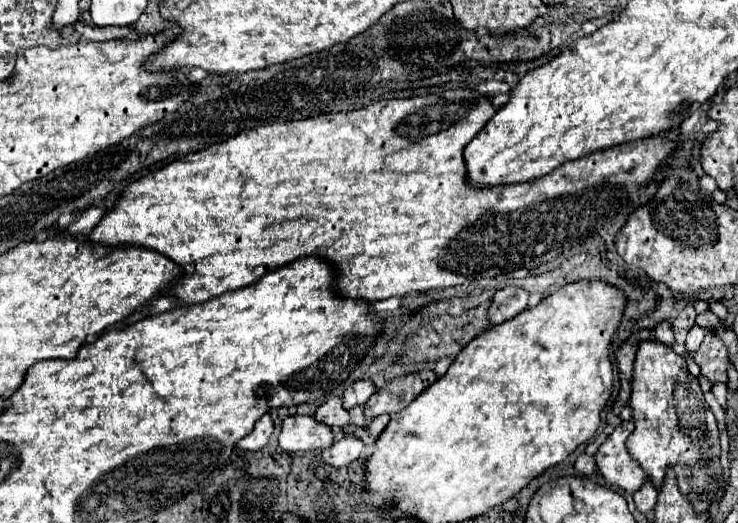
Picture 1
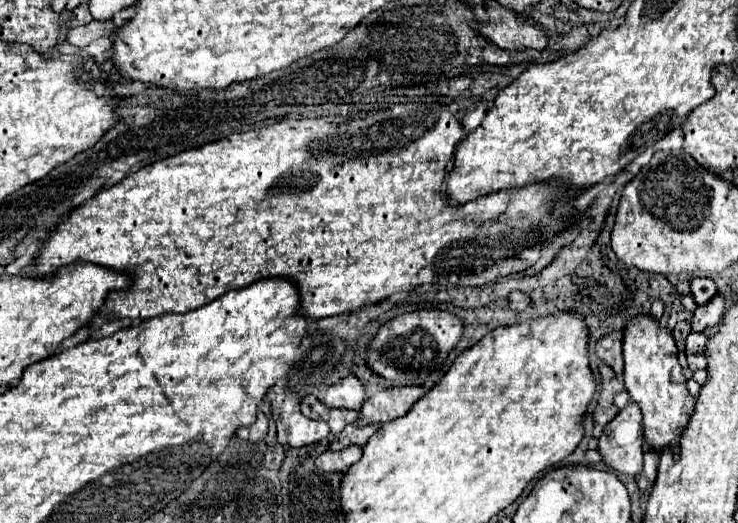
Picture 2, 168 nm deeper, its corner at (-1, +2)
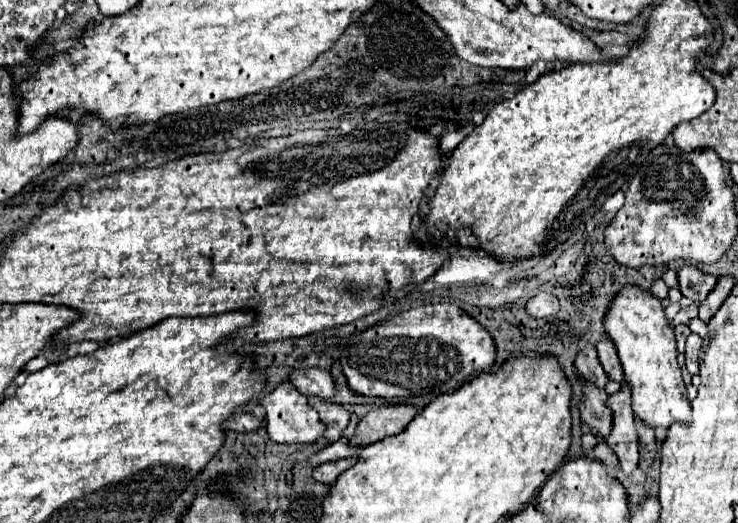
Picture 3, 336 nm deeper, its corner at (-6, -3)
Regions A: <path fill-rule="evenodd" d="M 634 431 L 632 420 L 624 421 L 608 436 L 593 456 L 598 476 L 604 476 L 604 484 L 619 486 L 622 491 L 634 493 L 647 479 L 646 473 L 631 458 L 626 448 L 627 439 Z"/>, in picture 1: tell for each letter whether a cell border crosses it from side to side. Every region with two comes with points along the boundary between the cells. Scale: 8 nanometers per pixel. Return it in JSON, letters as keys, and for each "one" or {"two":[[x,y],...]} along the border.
{"A":"one"}

